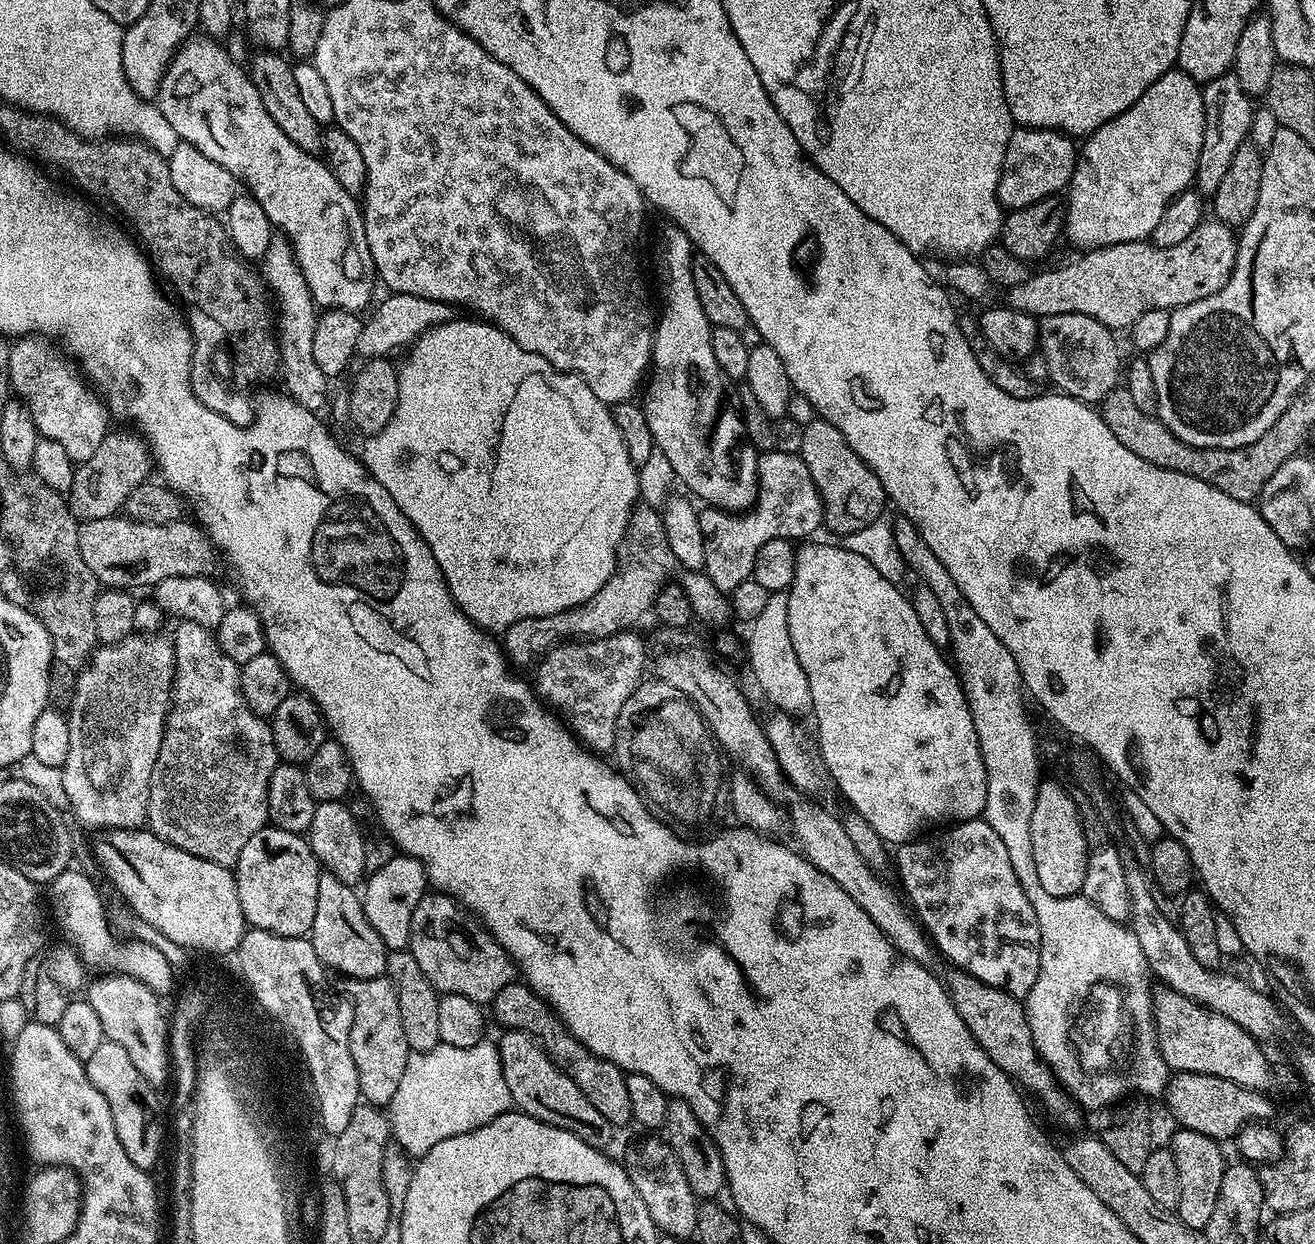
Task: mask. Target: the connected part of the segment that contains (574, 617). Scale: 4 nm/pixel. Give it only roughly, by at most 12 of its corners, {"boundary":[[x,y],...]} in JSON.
{"boundary":[[632,510],[616,573],[567,612],[504,629],[513,665],[631,629],[678,563],[663,515]]}

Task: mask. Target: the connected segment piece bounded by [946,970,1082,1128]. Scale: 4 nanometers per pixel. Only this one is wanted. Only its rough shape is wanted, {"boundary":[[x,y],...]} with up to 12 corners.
{"boundary":[[952,970],[962,1022],[1062,1127],[1082,1109],[1038,1054],[1025,1005]]}

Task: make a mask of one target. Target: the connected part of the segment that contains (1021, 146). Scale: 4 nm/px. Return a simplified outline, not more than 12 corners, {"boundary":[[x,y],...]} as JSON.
{"boundary":[[1017,127],[998,198],[1005,210],[1063,193],[1078,144]]}

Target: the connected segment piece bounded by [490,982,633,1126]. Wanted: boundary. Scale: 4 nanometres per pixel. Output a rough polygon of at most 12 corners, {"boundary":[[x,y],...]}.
{"boundary":[[523,982],[490,1016],[525,1032],[613,1126],[633,1123],[626,1073],[598,1058]]}

